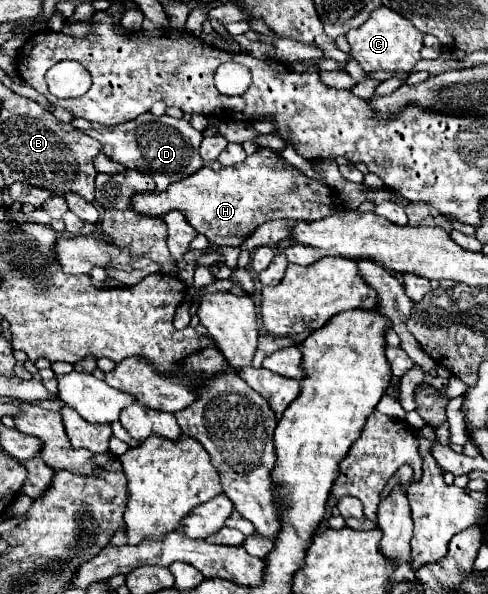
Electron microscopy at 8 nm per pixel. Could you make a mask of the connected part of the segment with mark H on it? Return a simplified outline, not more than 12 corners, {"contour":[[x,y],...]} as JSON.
{"contour":[[258,149],[244,163],[138,193],[212,245],[270,219],[324,219],[330,187]]}

